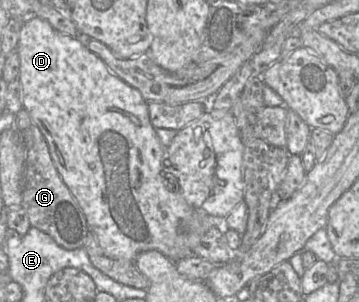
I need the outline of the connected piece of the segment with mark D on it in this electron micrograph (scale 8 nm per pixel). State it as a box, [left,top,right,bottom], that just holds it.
[16,16,229,262]

